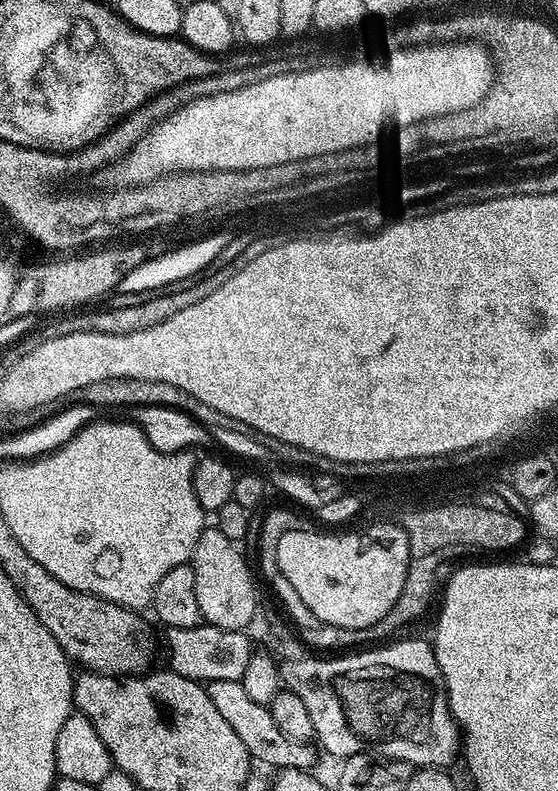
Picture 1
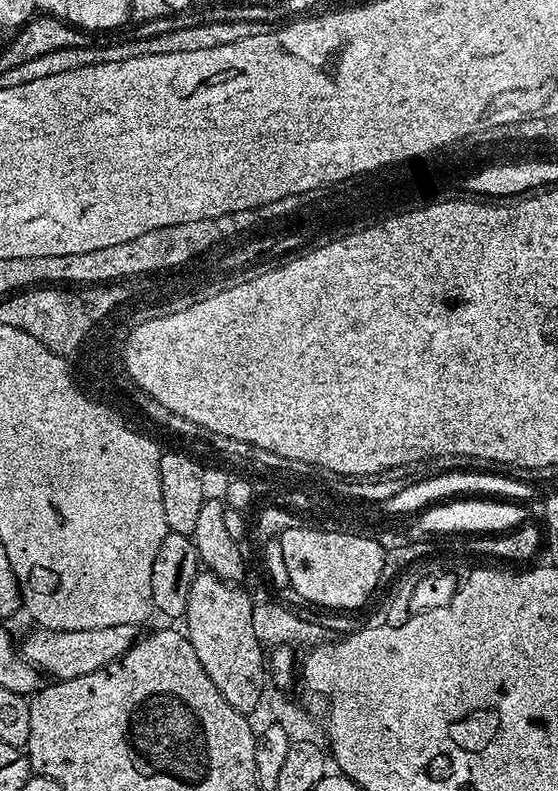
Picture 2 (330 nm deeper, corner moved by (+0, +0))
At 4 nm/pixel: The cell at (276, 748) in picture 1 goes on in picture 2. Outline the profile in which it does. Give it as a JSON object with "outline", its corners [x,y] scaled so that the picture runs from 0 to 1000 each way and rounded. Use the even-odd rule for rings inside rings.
{"outline":[[[242,789],[226,791],[183,791],[177,796],[90,796],[66,793],[32,814],[32,823],[52,839],[72,846],[81,856],[95,861],[147,857],[147,852],[163,852],[197,837],[204,837],[226,822],[233,822],[247,808]]]}

